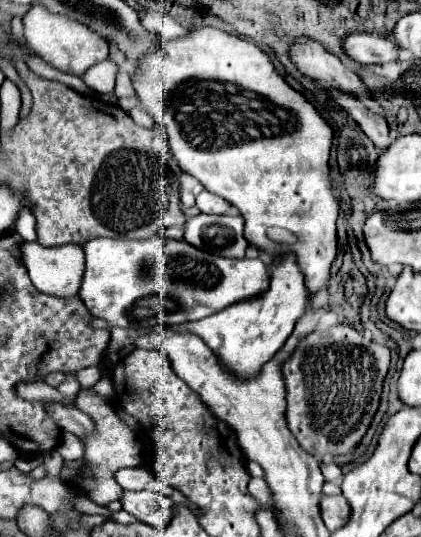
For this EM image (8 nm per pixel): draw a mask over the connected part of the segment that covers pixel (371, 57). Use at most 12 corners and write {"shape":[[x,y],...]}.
{"shape":[[350,33],[344,51],[360,65],[398,61],[390,37]]}

